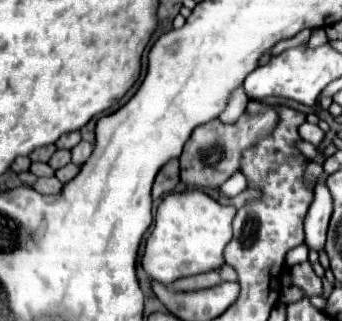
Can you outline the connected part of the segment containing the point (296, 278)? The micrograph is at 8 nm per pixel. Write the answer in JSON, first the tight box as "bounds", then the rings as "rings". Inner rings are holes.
{"bounds":[288,262,322,296],"rings":[[[310,262],[296,264],[288,272],[290,272],[290,286],[298,286],[304,292],[304,296],[320,296],[322,294],[322,280],[314,274]]]}

